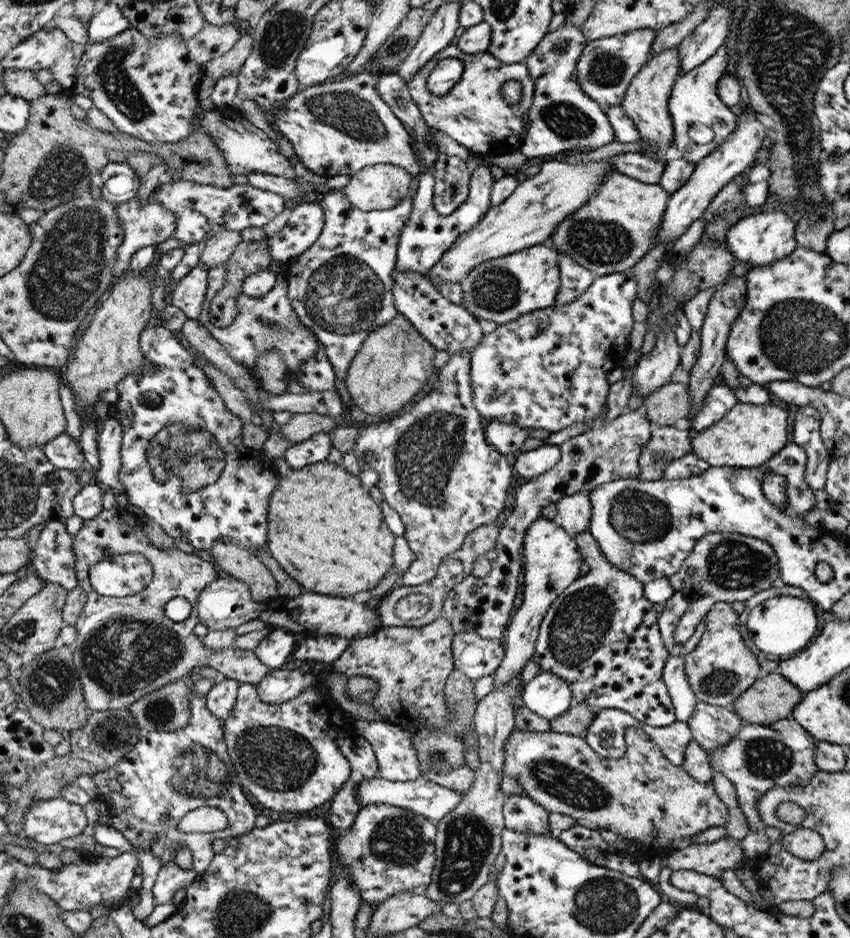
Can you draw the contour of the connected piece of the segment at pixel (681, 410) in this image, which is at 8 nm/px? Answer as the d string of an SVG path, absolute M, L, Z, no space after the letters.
M669 383L658 387L643 400L647 419L662 427L674 426L690 412L688 384Z

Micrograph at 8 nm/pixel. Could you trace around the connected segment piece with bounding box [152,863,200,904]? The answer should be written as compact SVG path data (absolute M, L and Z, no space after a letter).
M176 863L166 864L158 873L155 885L152 887L154 904L172 902L176 891L190 886L200 874L194 870L182 870Z

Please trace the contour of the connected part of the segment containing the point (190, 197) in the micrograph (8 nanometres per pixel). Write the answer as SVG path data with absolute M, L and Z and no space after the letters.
M174 181L166 182L158 186L156 191L156 200L167 210L175 212L177 216L177 225L172 238L185 244L199 243L202 244L212 238L213 234L225 230L241 231L250 226L263 227L265 224L272 222L277 214L280 214L285 209L287 201L283 196L275 192L260 190L249 186L249 184L235 184L232 188L216 188L211 185L202 185L196 182Z

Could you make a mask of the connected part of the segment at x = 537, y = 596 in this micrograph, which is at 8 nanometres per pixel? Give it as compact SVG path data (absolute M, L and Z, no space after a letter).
M542 516L527 528L523 540L522 606L506 628L503 638L505 654L500 667L495 671L494 689L507 685L531 660L546 611L580 577L582 561L575 537L554 521Z

